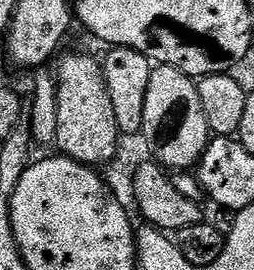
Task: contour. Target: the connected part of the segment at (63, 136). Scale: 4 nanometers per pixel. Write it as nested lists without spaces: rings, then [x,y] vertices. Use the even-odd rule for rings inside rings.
[[[75,52],[71,56],[62,55],[61,65],[55,71],[57,81],[57,138],[55,148],[60,155],[69,156],[75,162],[90,166],[109,164],[117,156],[119,133],[115,122],[115,110],[111,110],[111,98],[107,94],[107,82],[103,78],[101,60]]]

